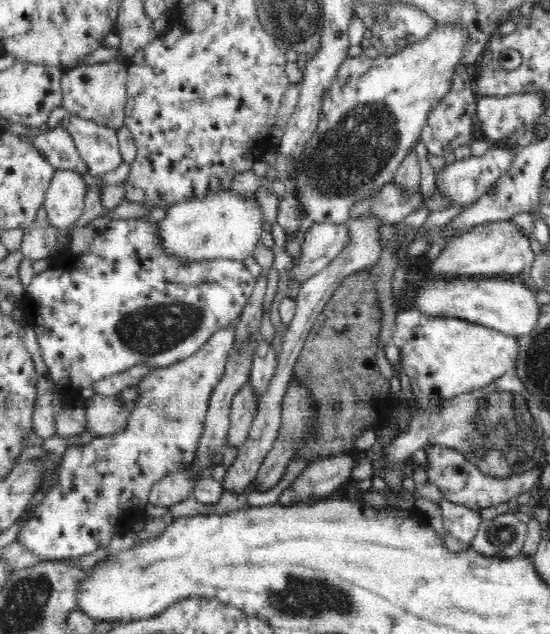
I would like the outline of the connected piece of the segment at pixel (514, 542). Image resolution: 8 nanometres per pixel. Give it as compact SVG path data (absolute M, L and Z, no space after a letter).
M504 513L482 520L470 545L485 556L517 557L525 547L526 519L514 513Z

